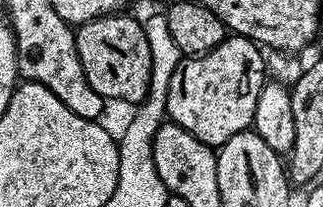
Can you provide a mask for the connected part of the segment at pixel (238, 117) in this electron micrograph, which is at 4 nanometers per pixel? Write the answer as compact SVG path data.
M227 35L220 46L179 64L168 86L166 115L200 142L220 146L253 125L256 98L267 80L263 49L245 36Z

